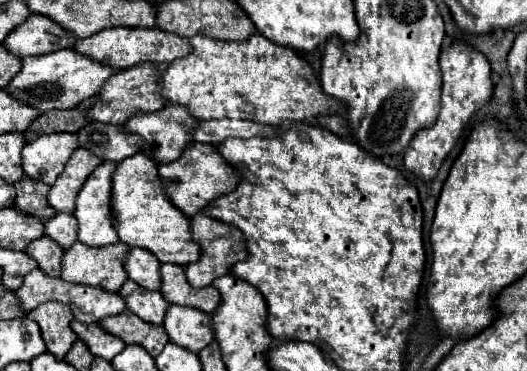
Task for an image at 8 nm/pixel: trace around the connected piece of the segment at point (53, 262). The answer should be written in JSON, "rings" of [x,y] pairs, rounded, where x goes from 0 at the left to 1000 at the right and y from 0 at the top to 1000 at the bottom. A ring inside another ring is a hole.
{"rings":[[[82,636],[78,647],[63,647],[51,674],[47,674],[59,695],[70,701],[74,722],[93,739],[93,744],[112,744],[112,717],[116,717],[116,690],[120,690],[120,668],[112,668],[97,642]]]}

